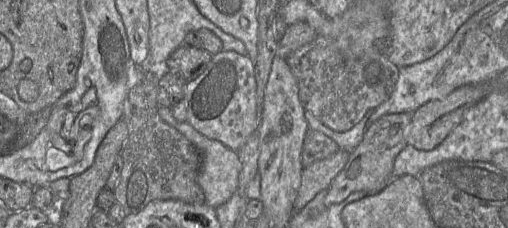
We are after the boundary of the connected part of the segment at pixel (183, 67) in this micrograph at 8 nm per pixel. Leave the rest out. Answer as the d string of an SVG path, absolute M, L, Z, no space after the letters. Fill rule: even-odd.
M183 44L169 56L166 64L170 72L189 82L206 70L212 56L204 49Z

